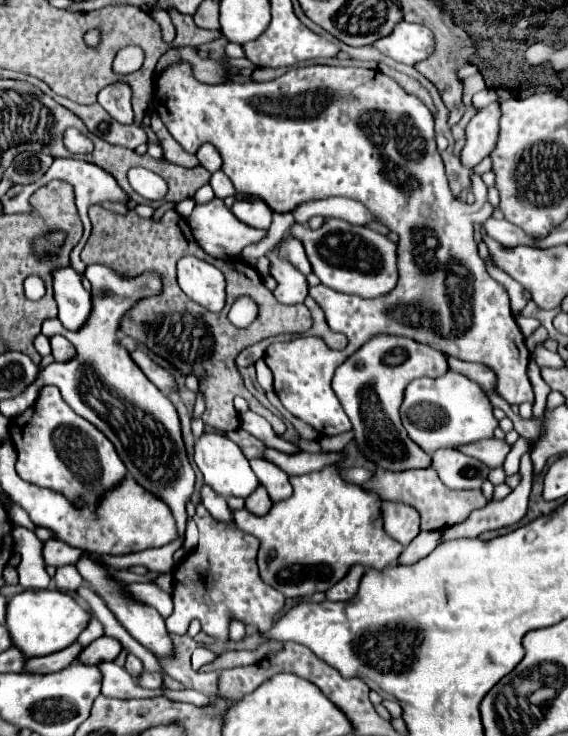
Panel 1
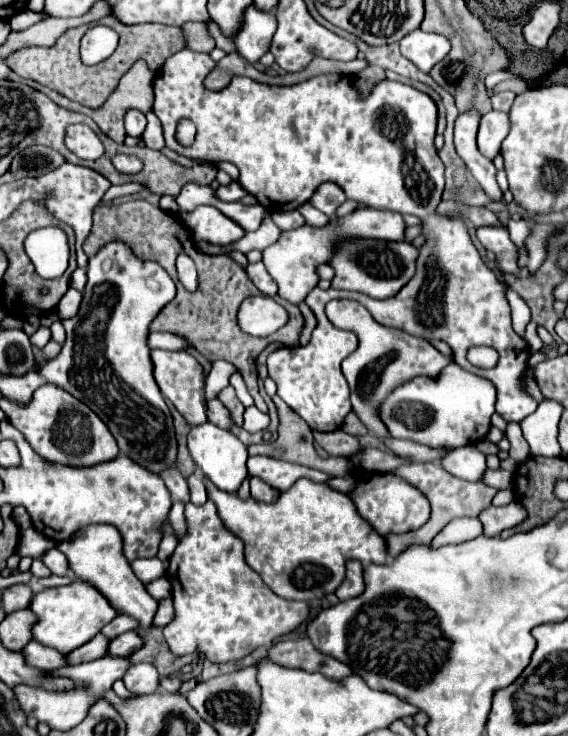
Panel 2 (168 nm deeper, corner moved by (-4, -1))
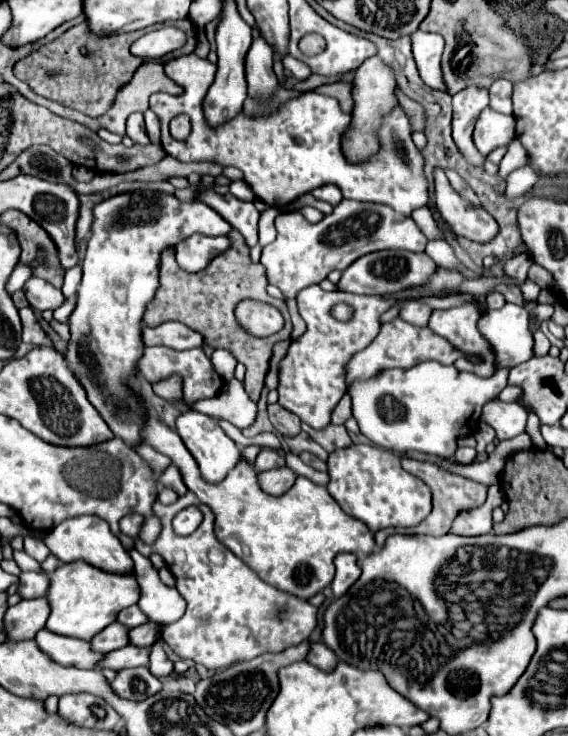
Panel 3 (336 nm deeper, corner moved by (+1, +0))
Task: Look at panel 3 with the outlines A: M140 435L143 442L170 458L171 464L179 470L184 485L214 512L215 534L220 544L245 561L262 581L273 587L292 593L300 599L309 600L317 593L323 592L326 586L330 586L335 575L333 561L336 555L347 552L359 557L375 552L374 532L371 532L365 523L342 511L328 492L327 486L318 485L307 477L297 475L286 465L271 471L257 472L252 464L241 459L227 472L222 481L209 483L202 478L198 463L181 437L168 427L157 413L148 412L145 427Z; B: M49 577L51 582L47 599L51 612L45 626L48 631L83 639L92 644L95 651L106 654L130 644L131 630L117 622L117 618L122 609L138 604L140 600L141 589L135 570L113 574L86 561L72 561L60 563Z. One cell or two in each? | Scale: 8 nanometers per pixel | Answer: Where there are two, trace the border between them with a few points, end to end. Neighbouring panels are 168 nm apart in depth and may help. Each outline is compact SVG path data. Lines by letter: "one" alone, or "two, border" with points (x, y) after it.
A: two, border (258, 472), (258, 485), (265, 492), (275, 495), (280, 495), (289, 489), (299, 476)
B: two, border (116, 622), (114, 621), (102, 628), (89, 642)

